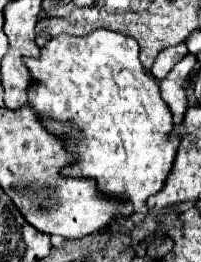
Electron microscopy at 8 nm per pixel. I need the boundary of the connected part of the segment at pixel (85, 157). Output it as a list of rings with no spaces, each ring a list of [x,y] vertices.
[[[100,28],[86,36],[60,34],[52,38],[40,52],[40,58],[24,58],[24,64],[36,80],[36,84],[28,90],[30,106],[44,118],[50,130],[68,138],[68,148],[74,152],[74,156],[78,156],[76,164],[64,170],[66,176],[88,174],[88,178],[98,182],[98,190],[102,194],[132,202],[134,214],[116,220],[110,226],[114,234],[126,234],[148,214],[146,200],[162,188],[178,150],[178,140],[172,136],[172,114],[158,94],[158,82],[144,74],[138,58],[138,42],[114,30]]]

